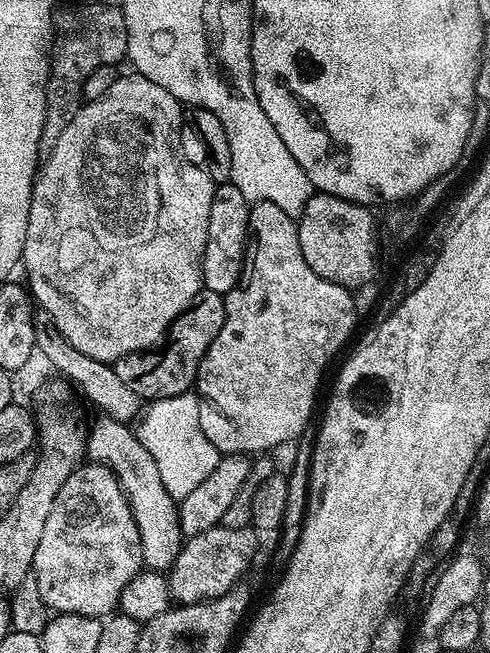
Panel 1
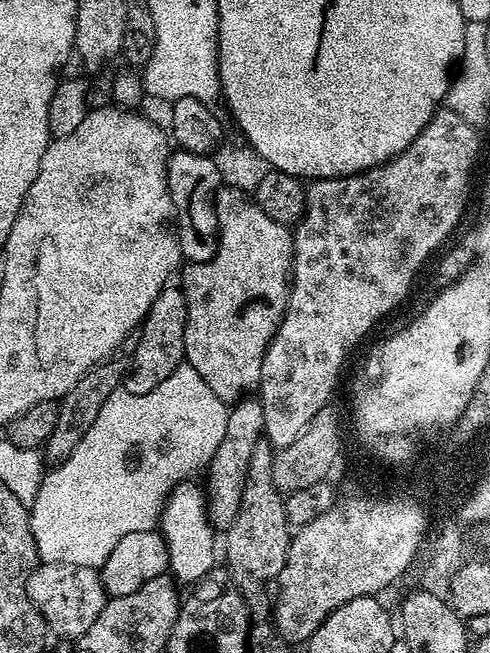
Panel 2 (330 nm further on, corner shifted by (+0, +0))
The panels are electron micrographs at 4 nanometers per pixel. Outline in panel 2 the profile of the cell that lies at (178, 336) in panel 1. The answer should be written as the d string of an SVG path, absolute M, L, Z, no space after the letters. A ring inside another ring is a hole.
M165 286L158 298L154 298L154 306L150 306L144 323L138 329L136 349L132 352L132 372L125 371L122 376L122 386L130 394L150 394L158 382L166 382L176 367L185 363L186 298L183 287L172 287Z

